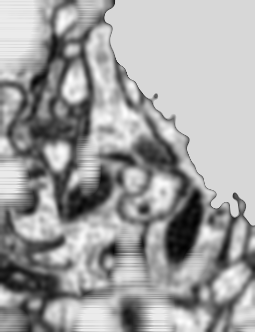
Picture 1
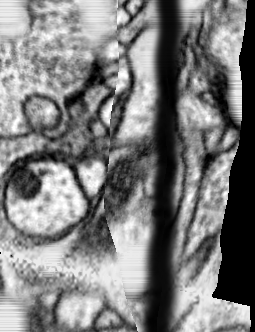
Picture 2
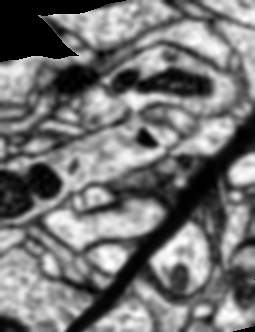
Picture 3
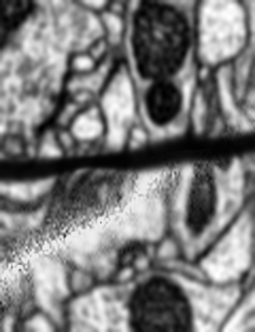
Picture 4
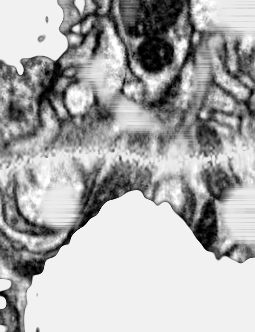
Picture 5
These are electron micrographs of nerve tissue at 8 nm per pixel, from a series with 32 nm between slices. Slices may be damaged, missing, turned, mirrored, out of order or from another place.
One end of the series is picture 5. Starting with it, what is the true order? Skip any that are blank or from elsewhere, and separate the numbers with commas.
5, 4, 3, 2, 1

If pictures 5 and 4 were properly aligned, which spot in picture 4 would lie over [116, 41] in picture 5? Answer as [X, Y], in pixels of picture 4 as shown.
[128, 79]

